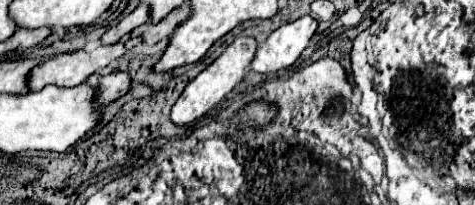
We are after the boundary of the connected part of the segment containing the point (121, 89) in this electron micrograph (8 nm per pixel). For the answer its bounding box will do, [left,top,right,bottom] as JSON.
[97,72,129,104]

